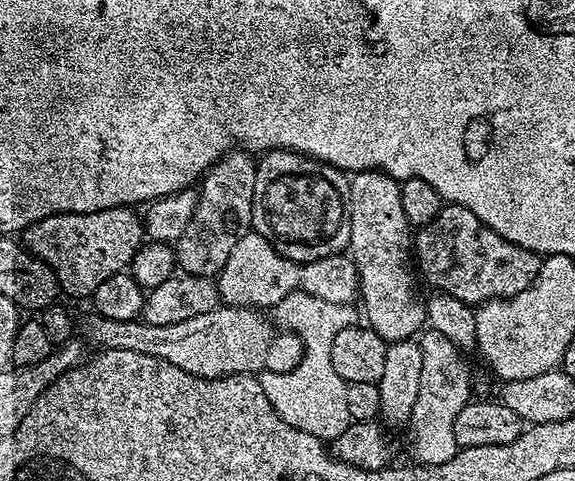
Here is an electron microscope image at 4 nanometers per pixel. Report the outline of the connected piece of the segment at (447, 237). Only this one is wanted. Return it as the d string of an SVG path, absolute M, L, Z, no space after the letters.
M442 204L439 215L431 223L416 230L411 245L420 276L439 293L455 295L464 305L480 307L486 301L514 297L523 291L541 269L542 258L529 249L519 247L503 235L491 231L467 207Z

